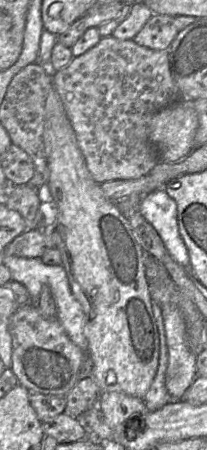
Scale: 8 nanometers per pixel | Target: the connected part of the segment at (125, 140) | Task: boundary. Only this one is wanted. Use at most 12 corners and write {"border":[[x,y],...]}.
{"border":[[102,37],[53,72],[99,184],[159,157],[154,114],[185,98],[167,50]]}

